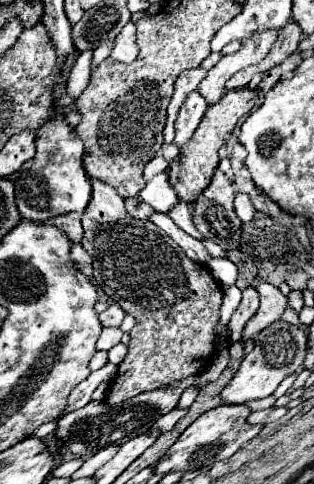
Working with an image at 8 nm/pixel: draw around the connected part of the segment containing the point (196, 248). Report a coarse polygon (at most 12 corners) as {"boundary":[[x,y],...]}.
{"boundary":[[151,212],[161,226],[193,260],[207,264],[211,254],[203,242],[185,234],[167,214]]}

